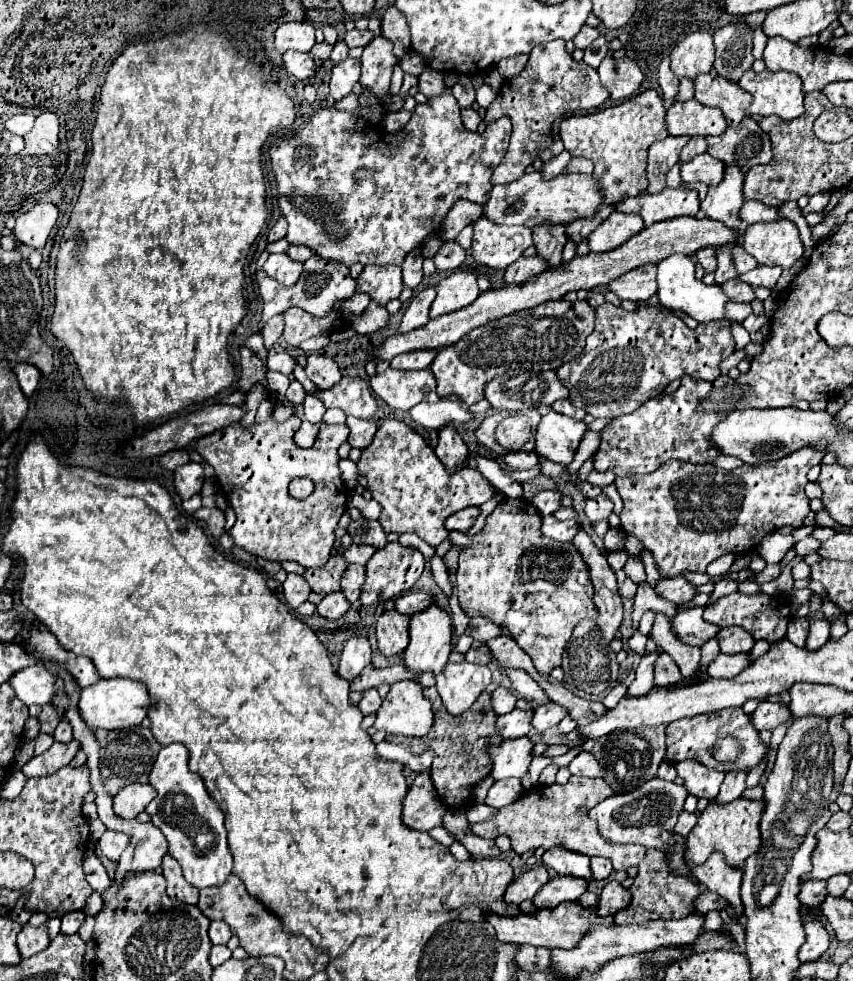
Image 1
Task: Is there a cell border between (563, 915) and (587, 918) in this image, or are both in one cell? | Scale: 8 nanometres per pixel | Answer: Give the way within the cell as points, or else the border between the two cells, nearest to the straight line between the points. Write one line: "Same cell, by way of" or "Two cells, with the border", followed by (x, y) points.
Same cell, by way of (575, 920)

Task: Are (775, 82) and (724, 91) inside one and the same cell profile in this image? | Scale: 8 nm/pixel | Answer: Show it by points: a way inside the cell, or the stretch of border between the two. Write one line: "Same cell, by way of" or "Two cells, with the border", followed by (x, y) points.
Two cells, with the border (737, 83), (743, 91), (747, 91), (752, 97), (751, 104), (748, 104), (746, 108), (746, 116)

